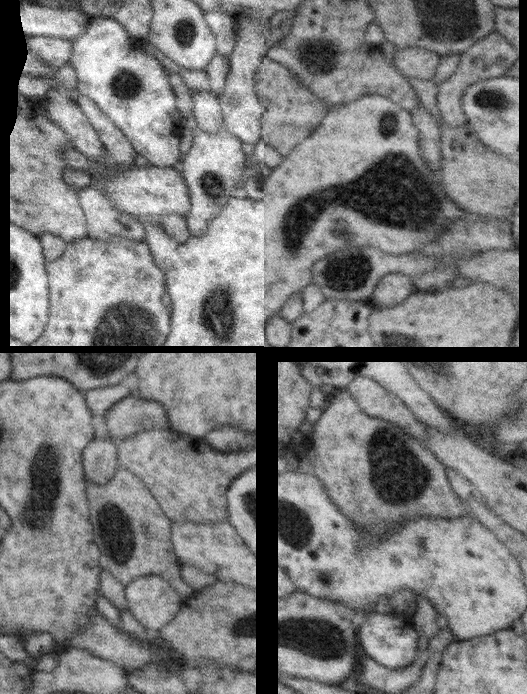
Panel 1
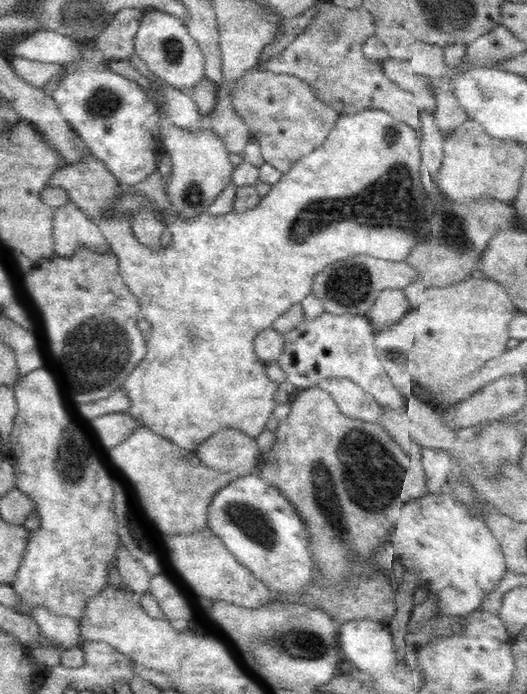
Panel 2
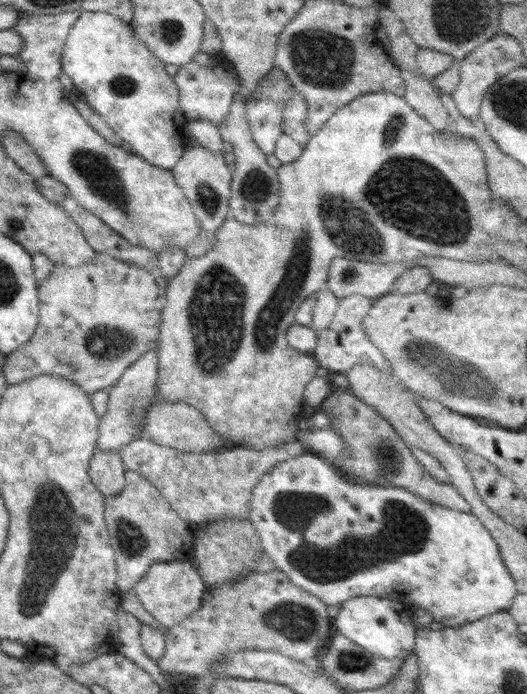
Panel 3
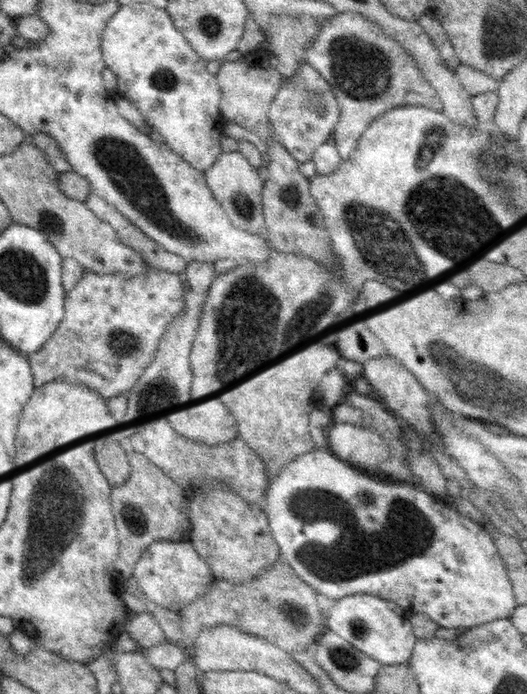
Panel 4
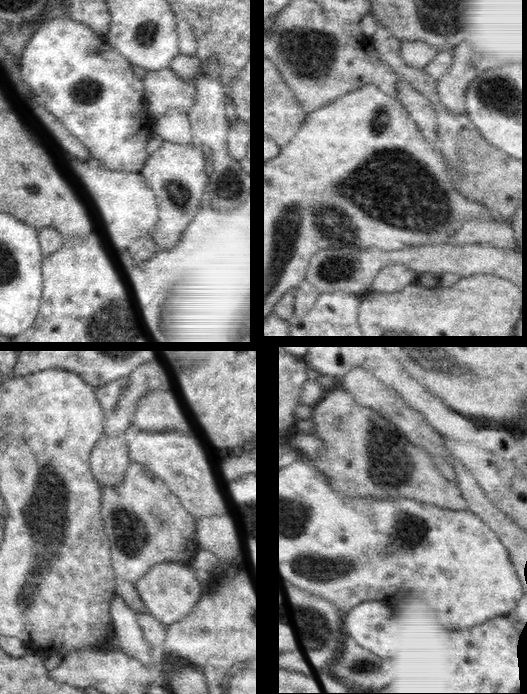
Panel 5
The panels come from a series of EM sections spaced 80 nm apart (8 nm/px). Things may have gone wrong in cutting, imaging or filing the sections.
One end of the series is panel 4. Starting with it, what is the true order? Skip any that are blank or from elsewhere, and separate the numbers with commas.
4, 3, 5, 1, 2

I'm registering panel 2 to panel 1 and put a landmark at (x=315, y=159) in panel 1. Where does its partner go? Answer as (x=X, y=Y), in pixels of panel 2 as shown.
(x=318, y=172)

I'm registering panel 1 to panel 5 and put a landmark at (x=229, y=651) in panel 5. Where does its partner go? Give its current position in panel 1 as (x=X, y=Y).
(x=216, y=660)

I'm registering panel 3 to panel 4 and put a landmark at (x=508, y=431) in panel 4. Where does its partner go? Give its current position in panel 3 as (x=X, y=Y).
(x=498, y=425)

